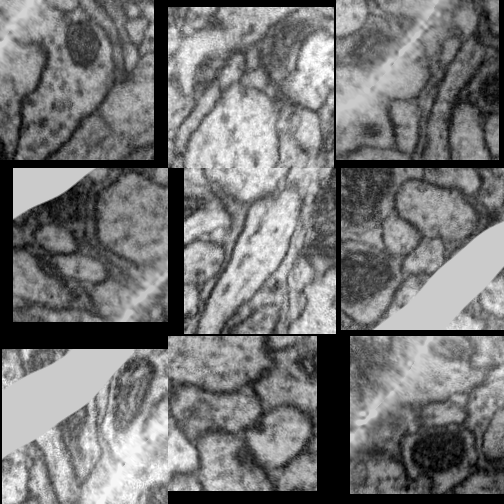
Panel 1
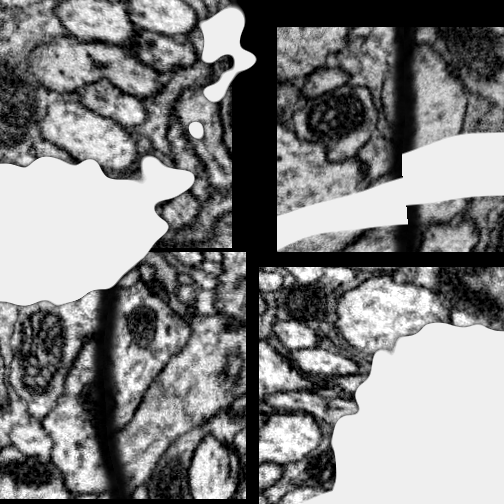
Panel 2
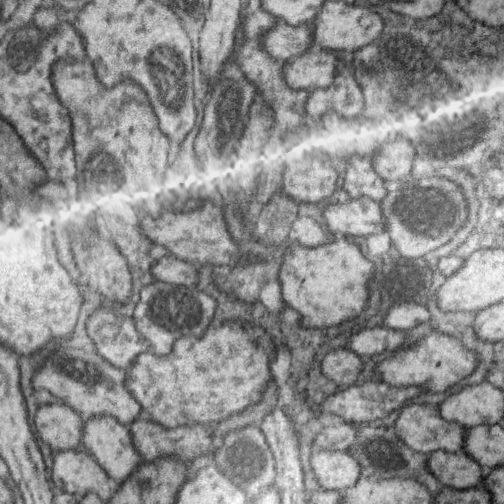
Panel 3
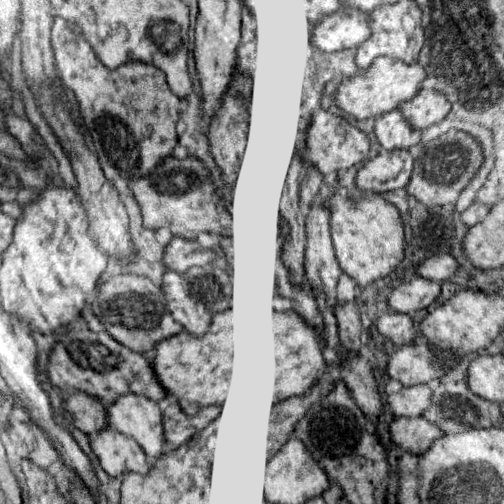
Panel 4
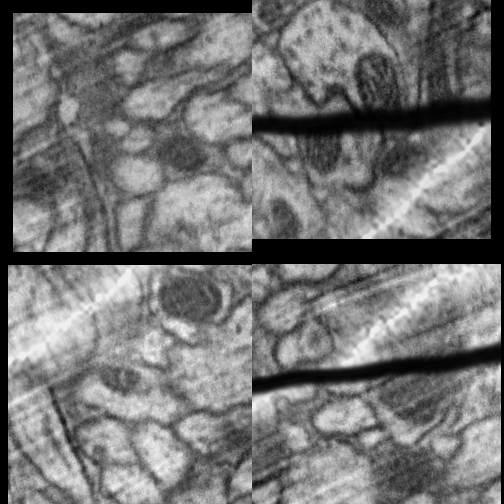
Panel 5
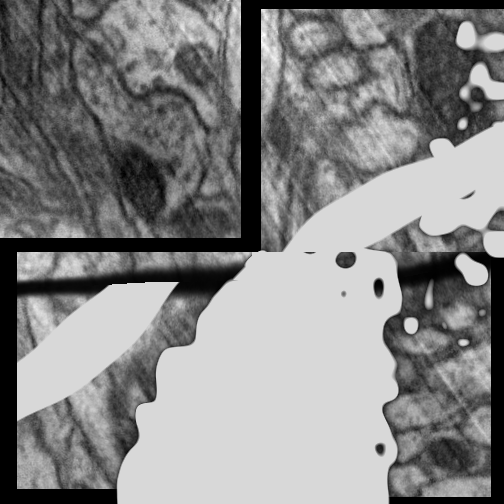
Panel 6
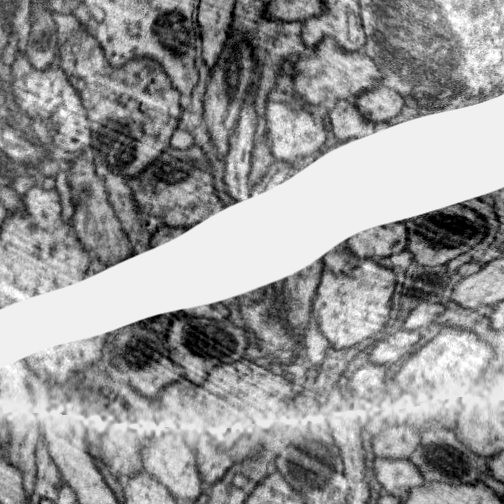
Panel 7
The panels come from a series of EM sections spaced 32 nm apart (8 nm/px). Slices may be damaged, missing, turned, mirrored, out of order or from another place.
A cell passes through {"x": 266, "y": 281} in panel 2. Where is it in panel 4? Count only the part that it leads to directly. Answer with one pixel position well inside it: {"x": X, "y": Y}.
{"x": 475, "y": 215}

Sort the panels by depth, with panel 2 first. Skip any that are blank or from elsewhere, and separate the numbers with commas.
2, 5, 1, 3, 7, 6, 4

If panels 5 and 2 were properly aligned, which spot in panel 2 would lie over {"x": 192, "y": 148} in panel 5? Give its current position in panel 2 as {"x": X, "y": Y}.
{"x": 320, "y": 462}

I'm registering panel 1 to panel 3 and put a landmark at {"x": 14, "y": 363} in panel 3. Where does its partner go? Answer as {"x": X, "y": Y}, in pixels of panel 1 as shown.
{"x": 255, "y": 204}

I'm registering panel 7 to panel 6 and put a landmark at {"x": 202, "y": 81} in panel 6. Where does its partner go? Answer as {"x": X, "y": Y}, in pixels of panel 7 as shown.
{"x": 175, "y": 45}

